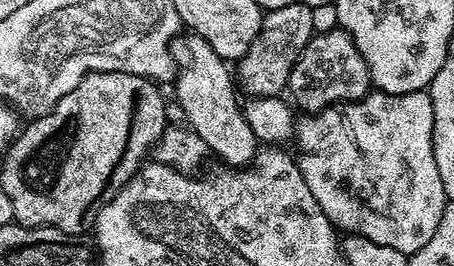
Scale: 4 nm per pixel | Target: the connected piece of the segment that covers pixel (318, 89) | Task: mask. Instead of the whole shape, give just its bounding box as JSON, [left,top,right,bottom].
[289,28,372,112]

